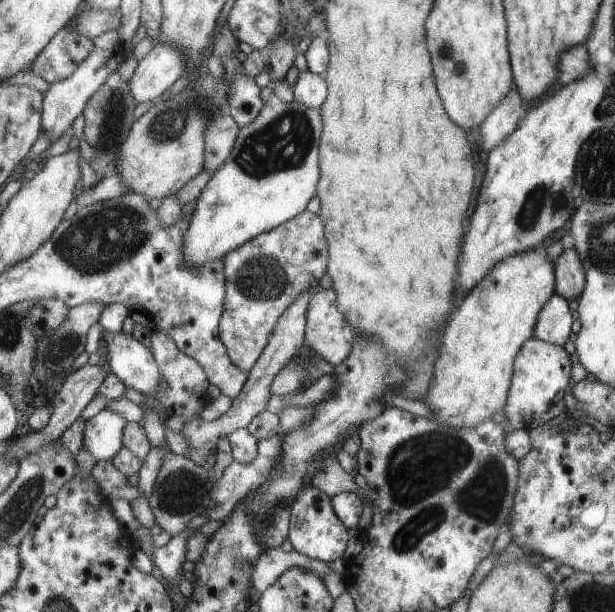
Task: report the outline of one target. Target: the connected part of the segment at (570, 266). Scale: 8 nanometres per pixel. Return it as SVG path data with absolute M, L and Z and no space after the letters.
M574 247L564 249L555 262L556 292L565 301L581 296L585 284L585 269Z

